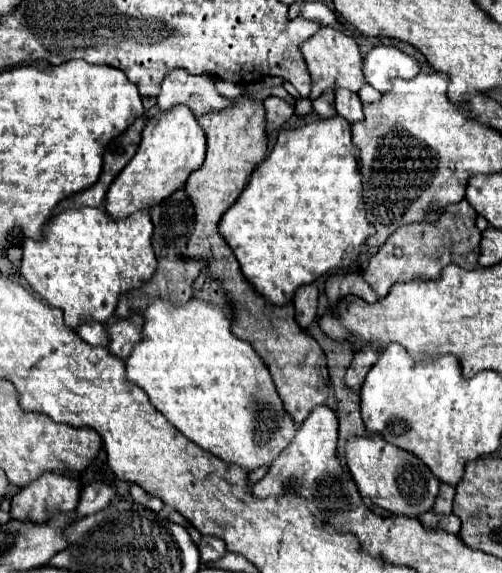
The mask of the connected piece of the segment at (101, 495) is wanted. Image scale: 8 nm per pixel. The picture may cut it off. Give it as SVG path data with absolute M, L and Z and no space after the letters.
M101 482L83 488L79 504L75 508L75 516L83 518L83 516L89 516L89 514L103 510L105 506L109 506L113 496L115 496L115 492L107 484L101 484Z

